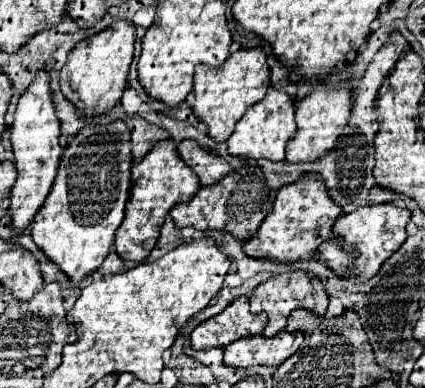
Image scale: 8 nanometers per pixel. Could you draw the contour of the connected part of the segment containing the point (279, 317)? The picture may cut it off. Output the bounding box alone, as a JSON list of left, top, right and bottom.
[249,272,329,336]

